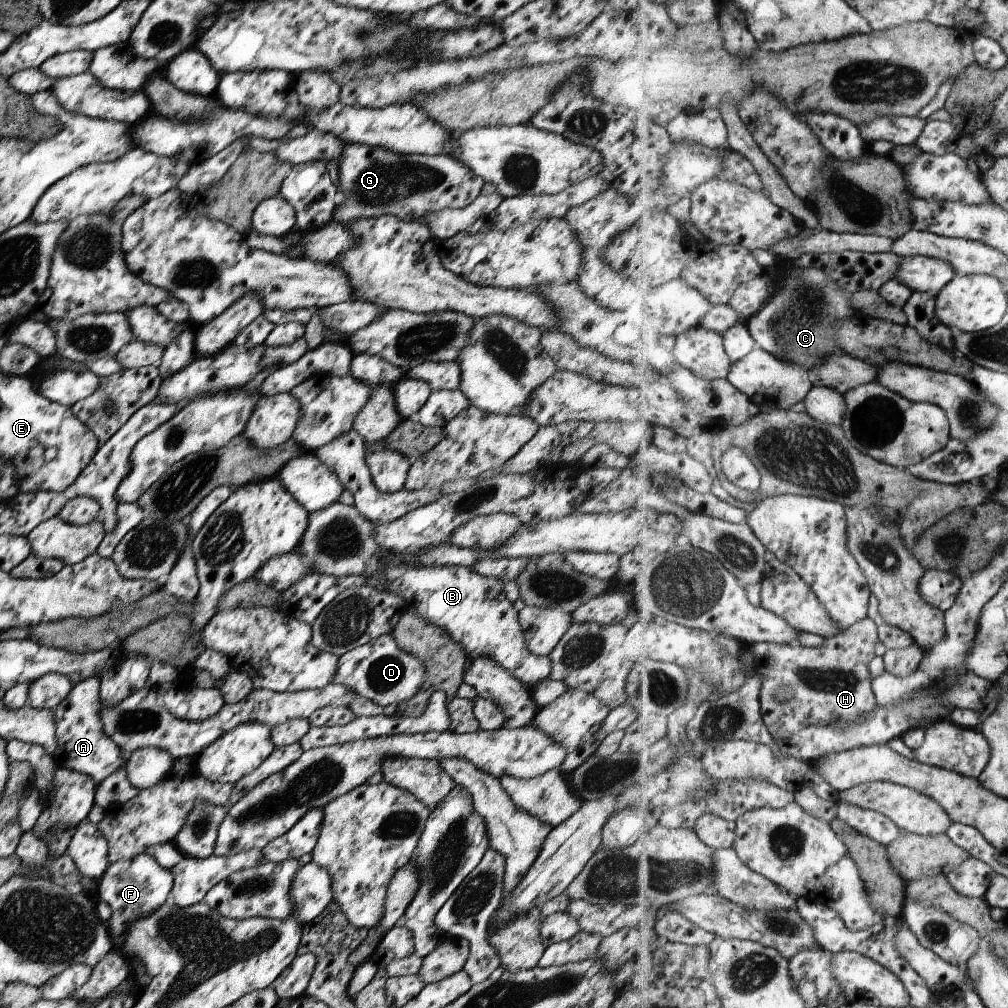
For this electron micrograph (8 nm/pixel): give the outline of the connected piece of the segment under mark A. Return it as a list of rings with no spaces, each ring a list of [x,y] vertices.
[[[95,677],[80,680],[51,710],[56,724],[56,742],[59,744],[54,753],[56,764],[89,775],[96,782],[95,786],[121,765],[125,765],[125,758],[121,756],[118,746],[103,732],[100,723],[99,683]]]

